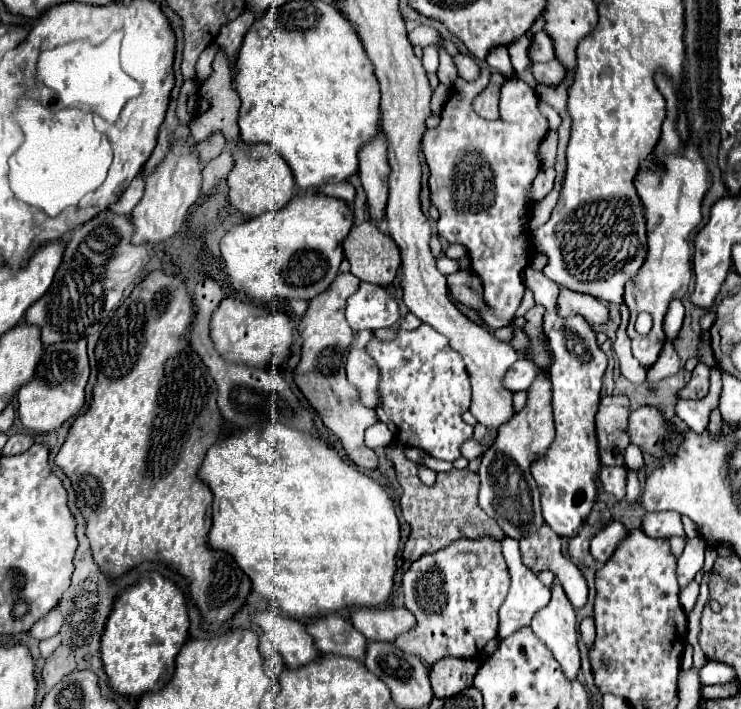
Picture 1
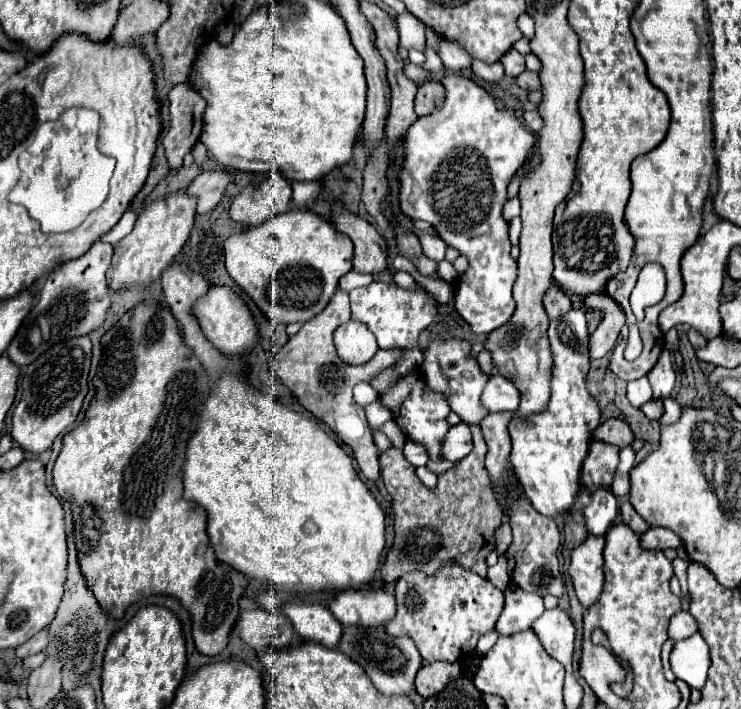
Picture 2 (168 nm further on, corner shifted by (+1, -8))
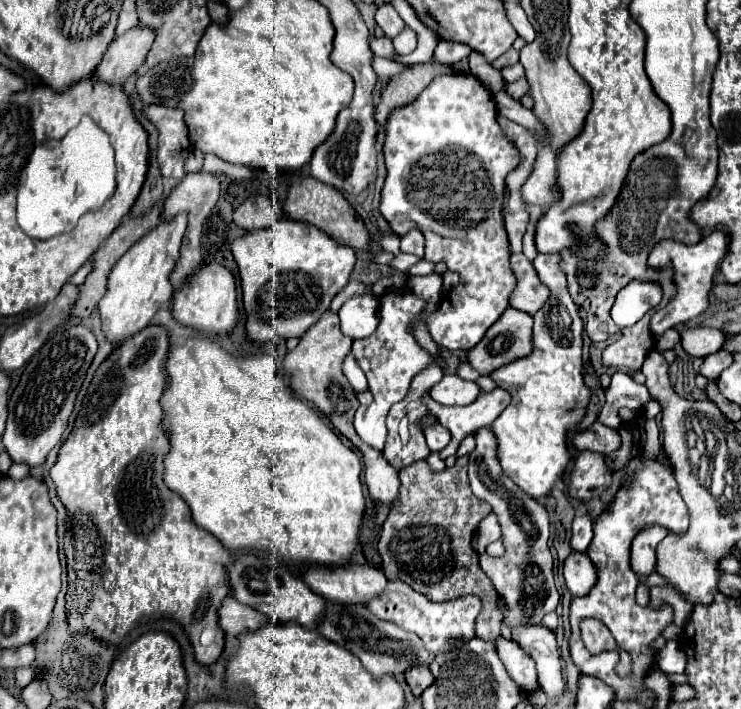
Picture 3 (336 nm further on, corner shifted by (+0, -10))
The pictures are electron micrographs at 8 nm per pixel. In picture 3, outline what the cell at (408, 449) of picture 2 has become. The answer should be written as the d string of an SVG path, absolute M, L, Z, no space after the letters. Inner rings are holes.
M494 388L488 394L480 394L478 400L468 406L442 406L434 402L428 394L424 394L424 402L428 410L432 410L432 416L436 416L438 422L446 426L452 434L448 448L440 452L440 456L446 458L450 454L456 454L460 442L466 436L476 434L476 430L480 428L488 428L510 404L510 394L502 388Z

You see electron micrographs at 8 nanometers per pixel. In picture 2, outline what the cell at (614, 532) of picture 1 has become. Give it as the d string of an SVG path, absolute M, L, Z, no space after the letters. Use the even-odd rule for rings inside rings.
M589 536L581 546L573 550L569 574L583 608L591 608L603 592L605 574L603 574L603 536Z

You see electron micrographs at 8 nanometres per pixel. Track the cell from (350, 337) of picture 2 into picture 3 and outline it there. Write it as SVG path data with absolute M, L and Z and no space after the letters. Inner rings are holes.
M372 290L348 298L338 310L342 332L350 338L366 338L378 326L378 296Z

